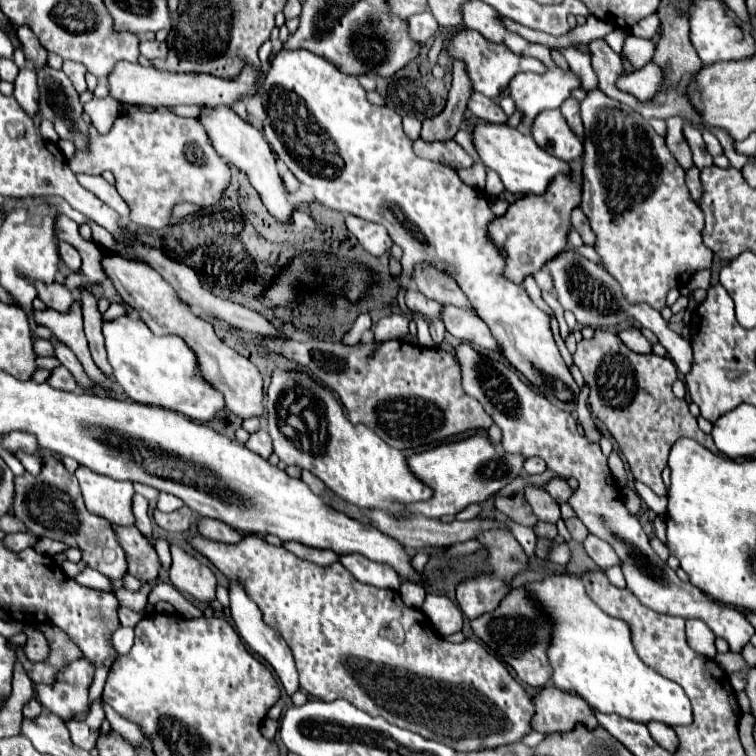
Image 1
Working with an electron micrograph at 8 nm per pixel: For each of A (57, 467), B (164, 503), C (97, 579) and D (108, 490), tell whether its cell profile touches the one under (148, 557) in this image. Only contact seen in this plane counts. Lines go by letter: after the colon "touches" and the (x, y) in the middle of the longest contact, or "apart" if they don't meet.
A: touches (121, 547)
B: apart
C: apart
D: touches (124, 526)

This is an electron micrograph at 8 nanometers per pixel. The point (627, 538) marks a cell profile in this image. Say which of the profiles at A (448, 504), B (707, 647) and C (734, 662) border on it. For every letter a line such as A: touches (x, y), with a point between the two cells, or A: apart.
A: touches (512, 453)
B: touches (705, 623)
C: touches (733, 652)

